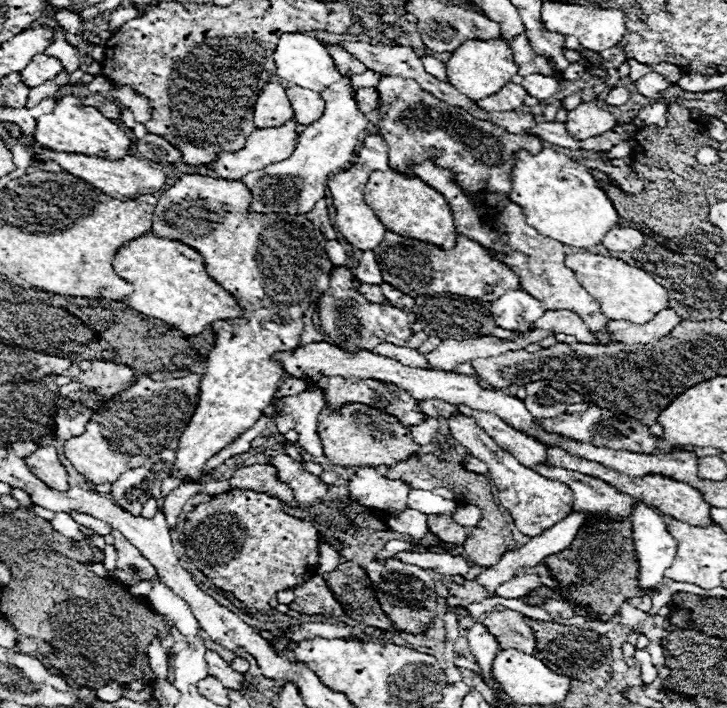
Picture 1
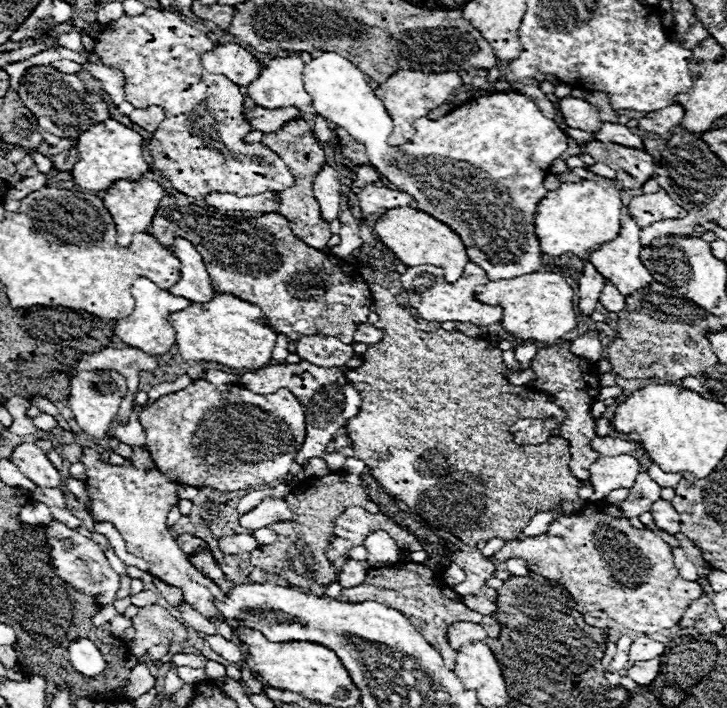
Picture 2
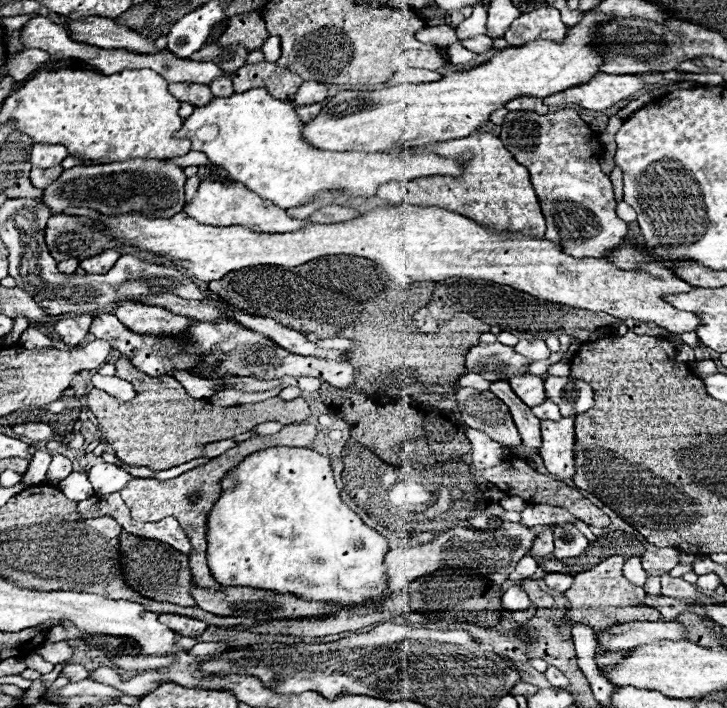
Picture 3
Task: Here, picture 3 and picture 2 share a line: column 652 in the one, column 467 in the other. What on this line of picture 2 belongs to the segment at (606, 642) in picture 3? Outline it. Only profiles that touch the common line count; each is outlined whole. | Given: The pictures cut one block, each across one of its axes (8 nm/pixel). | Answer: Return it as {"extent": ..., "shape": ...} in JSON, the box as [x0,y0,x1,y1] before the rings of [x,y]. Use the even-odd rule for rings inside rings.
{"extent":[448,622,486,650],"shape":[[[458,622],[448,628],[448,644],[458,650],[464,642],[470,640],[486,640],[486,630],[474,622]]]}

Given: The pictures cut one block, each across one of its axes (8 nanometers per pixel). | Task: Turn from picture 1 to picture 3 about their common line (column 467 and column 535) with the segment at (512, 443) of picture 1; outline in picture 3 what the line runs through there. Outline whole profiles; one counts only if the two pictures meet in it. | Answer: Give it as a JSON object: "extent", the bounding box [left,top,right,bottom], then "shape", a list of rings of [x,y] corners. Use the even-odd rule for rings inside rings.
{"extent":[532,398,562,420],"shape":[[[546,398],[540,406],[532,408],[532,412],[534,412],[540,420],[560,420],[560,418],[562,418],[558,404],[554,404],[554,402],[548,400],[548,398]]]}

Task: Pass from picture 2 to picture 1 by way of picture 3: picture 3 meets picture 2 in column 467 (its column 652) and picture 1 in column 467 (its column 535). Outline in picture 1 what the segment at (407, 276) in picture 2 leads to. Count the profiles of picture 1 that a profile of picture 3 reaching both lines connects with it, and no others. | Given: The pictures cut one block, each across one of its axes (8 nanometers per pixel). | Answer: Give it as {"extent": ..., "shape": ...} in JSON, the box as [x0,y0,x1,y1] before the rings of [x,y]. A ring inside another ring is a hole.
{"extent":[374,230,520,302],"shape":[[[386,230],[386,236],[384,236],[382,244],[378,248],[374,248],[374,254],[376,254],[376,262],[382,270],[384,282],[392,284],[396,290],[400,290],[412,298],[424,296],[424,294],[434,296],[434,294],[450,292],[450,294],[460,294],[460,296],[492,302],[492,300],[498,300],[498,296],[502,296],[502,292],[510,290],[510,288],[520,288],[520,278],[516,272],[512,272],[502,262],[490,258],[490,254],[486,252],[484,246],[480,246],[478,242],[474,242],[462,234],[458,236],[456,246],[452,250],[442,250],[434,244],[398,236],[398,234]]]}

